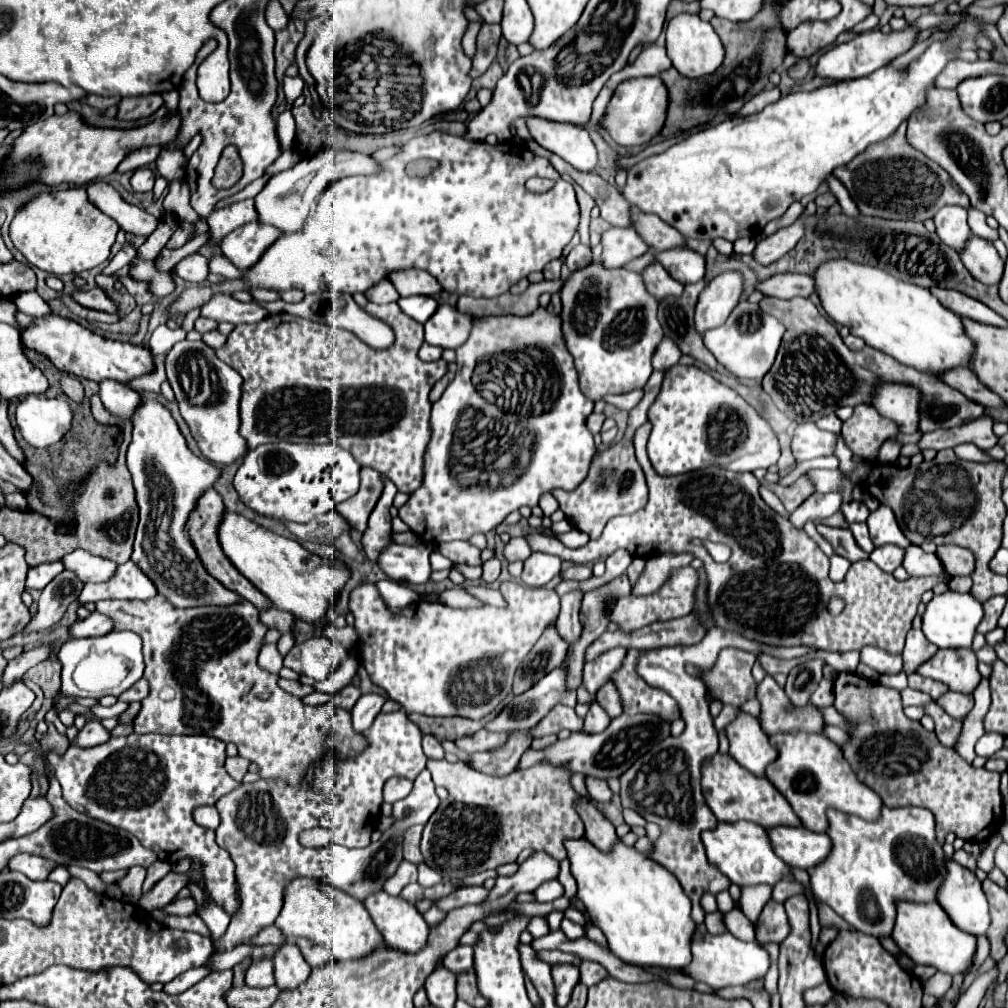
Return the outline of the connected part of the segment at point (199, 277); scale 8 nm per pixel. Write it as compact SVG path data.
M192 253L188 257L184 257L174 269L172 273L176 273L178 277L190 281L190 283L202 283L206 281L208 273L206 273L206 257L200 253Z

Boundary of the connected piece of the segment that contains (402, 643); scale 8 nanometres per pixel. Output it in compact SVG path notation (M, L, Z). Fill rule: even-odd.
M512 579L500 585L500 593L506 599L506 607L480 605L454 609L444 603L418 601L402 609L400 615L390 615L374 585L356 587L350 595L350 611L356 617L354 625L360 633L360 657L372 683L382 687L406 713L438 717L460 715L468 719L482 719L492 713L512 691L512 679L518 665L532 651L544 629L554 625L560 615L560 595L554 589L532 589ZM480 659L500 659L500 665L504 667L502 693L494 695L484 705L460 709L452 703L449 693L452 675L456 675L460 667L472 667L472 663L478 663Z

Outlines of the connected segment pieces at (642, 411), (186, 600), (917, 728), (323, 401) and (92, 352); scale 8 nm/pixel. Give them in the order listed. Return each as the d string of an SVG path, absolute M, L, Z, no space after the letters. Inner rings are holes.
M654 371L648 379L648 383L644 385L644 397L642 401L630 411L628 417L628 431L624 435L624 439L620 443L616 443L614 447L610 447L608 451L614 451L616 455L608 455L608 453L598 453L596 457L596 469L594 463L590 465L590 473L584 479L584 483L580 483L574 491L564 491L564 489L556 489L552 491L552 495L556 497L556 501L560 503L560 509L566 513L568 521L584 531L586 535L590 535L590 539L598 539L600 531L604 529L604 525L608 523L608 519L616 517L616 515L630 515L634 511L640 511L644 507L644 503L648 503L648 487L646 487L646 479L642 473L642 467L636 461L634 455L634 445L632 445L632 433L636 431L636 427L644 425L648 421L648 409L654 403L656 395L660 393L662 387L662 377L664 373Z
M144 399L132 417L132 423L134 431L128 447L128 469L136 489L136 503L140 507L132 561L156 585L158 593L176 607L238 605L242 597L220 585L218 579L206 571L186 527L198 499L214 487L222 477L222 469L188 449L170 411L158 401Z
M838 673L834 681L834 707L842 711L852 723L854 731L850 735L850 743L844 747L844 757L852 765L856 777L880 793L886 807L904 807L916 805L926 807L934 813L936 819L936 835L940 843L944 843L946 833L956 833L966 841L986 841L998 827L1004 823L1002 813L1002 795L1000 795L1000 773L988 771L984 767L974 767L966 759L958 755L956 749L944 747L934 733L926 731L918 721L912 721L904 715L900 693L896 689L878 685L870 679L864 679L856 673Z
M356 293L354 299L366 313L386 321L394 329L396 341L390 349L372 349L344 329L334 329L288 313L268 315L268 319L252 325L238 325L228 335L226 345L220 347L216 355L226 365L234 367L244 379L240 399L240 435L246 439L248 449L254 449L262 443L276 443L280 439L290 443L334 441L340 447L352 451L362 467L366 465L388 475L398 491L414 493L424 479L424 453L432 437L432 405L428 393L432 385L446 373L446 361L426 363L418 357L418 349L424 343L424 327L414 319L408 319L408 315L400 311L398 303L376 305L368 301L364 293Z
M54 313L34 319L34 323L22 333L22 337L24 337L24 347L46 355L56 369L72 373L76 377L96 381L96 383L104 379L128 383L130 379L136 379L154 371L154 359L152 359L150 349L142 345L132 345L126 341L104 339L96 335L94 331L82 327L80 323L72 319L64 319Z

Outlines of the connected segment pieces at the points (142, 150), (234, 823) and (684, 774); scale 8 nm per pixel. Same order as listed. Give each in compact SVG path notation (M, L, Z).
M138 147L138 149L132 149L128 151L128 155L124 157L124 161L118 165L118 173L128 173L128 171L136 171L144 165L150 165L154 163L154 159L158 157L158 151L160 147Z
M394 711L394 713L380 713L372 727L364 733L368 737L368 747L362 755L354 757L354 761L338 761L334 755L324 757L310 773L310 785L294 789L286 785L284 781L274 781L274 779L260 779L256 783L242 783L236 791L224 795L218 803L216 809L220 813L220 827L216 829L216 843L220 847L226 847L226 851L232 855L232 861L236 865L236 879L240 883L242 891L242 905L240 911L232 917L226 933L214 941L214 955L224 953L234 949L236 945L246 943L248 939L256 937L262 929L274 925L276 917L280 915L282 903L284 903L284 887L296 877L312 877L320 879L328 873L328 863L330 863L330 853L328 847L318 847L310 849L304 847L298 841L298 835L306 829L312 827L326 827L332 833L332 843L344 845L344 847L368 847L370 845L370 835L378 825L380 817L380 807L384 803L382 797L382 787L390 777L406 777L414 781L418 773L426 767L428 757L422 751L422 731L418 729L416 723L408 719L404 711Z
M710 627L706 637L696 645L672 645L672 647L656 647L656 649L642 649L636 671L638 675L652 687L664 689L680 707L680 715L686 723L686 729L680 737L668 737L660 741L652 751L636 759L636 763L620 777L620 797L624 797L624 805L642 813L646 821L654 821L660 825L662 833L656 839L656 845L646 853L652 861L666 867L682 885L682 889L692 899L692 917L696 923L704 923L704 909L700 899L704 893L720 893L730 887L730 879L716 871L706 861L706 851L700 839L700 833L706 829L716 829L718 819L706 805L702 795L702 765L706 759L718 753L718 731L714 727L714 719L710 715L708 691L700 679L686 673L686 663L696 663L698 667L708 667L712 659L716 659L716 651L720 647L738 647L752 653L758 653L760 643L752 643L736 633Z

